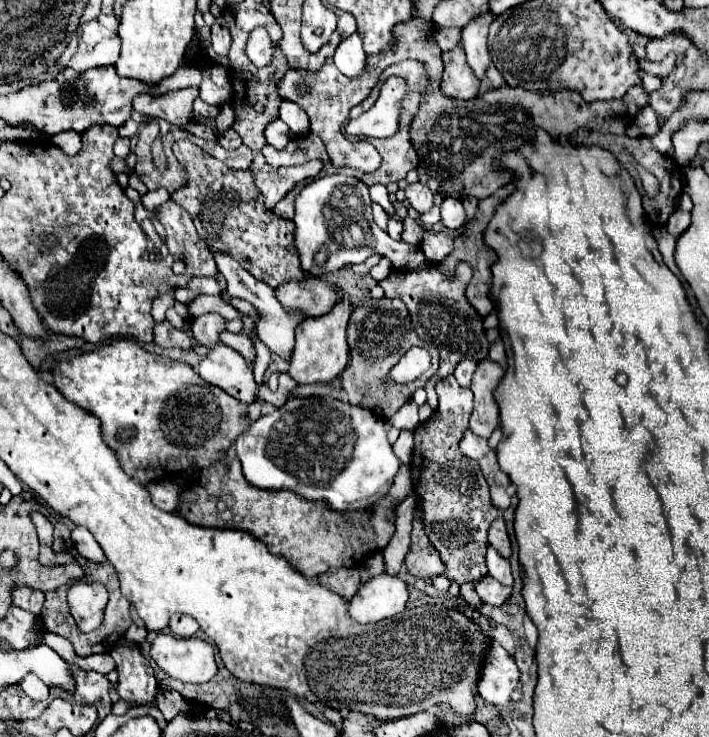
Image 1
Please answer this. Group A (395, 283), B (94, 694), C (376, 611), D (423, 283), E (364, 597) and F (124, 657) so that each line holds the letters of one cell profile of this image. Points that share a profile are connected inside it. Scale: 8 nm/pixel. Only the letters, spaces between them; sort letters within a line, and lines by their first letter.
A D
B
C E
F

